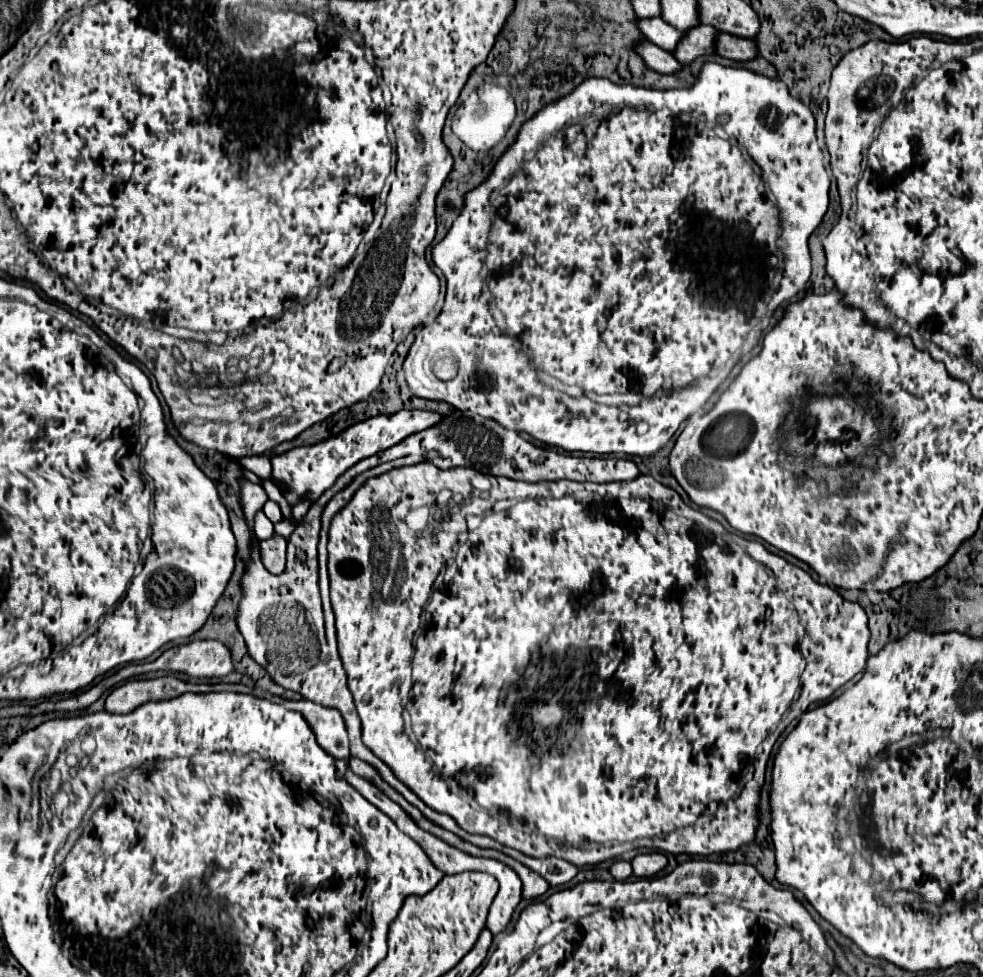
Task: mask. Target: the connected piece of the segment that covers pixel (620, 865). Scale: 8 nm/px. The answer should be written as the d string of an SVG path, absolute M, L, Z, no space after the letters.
M619 860L619 862L615 862L615 864L609 868L609 872L615 876L615 880L627 880L627 878L631 878L633 868L631 868L631 862Z

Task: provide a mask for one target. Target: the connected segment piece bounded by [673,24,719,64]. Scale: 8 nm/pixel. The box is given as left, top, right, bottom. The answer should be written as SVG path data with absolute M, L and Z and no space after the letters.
M703 24L699 28L691 28L691 32L687 32L687 40L683 40L683 44L679 44L679 48L673 52L675 58L681 64L691 64L699 56L715 54L717 34L719 32L715 28L703 26Z

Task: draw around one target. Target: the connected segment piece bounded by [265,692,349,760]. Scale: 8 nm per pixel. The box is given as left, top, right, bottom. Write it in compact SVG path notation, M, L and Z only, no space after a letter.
M265 692L265 698L285 706L287 710L295 710L295 712L303 714L303 718L311 724L319 746L323 746L335 758L343 758L343 760L349 758L347 728L345 728L345 722L341 718L339 710L325 708L325 706L311 702L311 700L293 702L293 700L287 700L287 698L281 698L281 696L273 696L269 692Z

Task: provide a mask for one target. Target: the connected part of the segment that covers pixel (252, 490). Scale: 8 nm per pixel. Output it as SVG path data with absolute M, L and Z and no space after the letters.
M243 480L243 492L241 492L241 498L243 498L243 512L245 512L245 520L247 524L253 524L253 516L259 508L263 508L263 504L267 502L267 494L261 486L249 482L249 480Z

